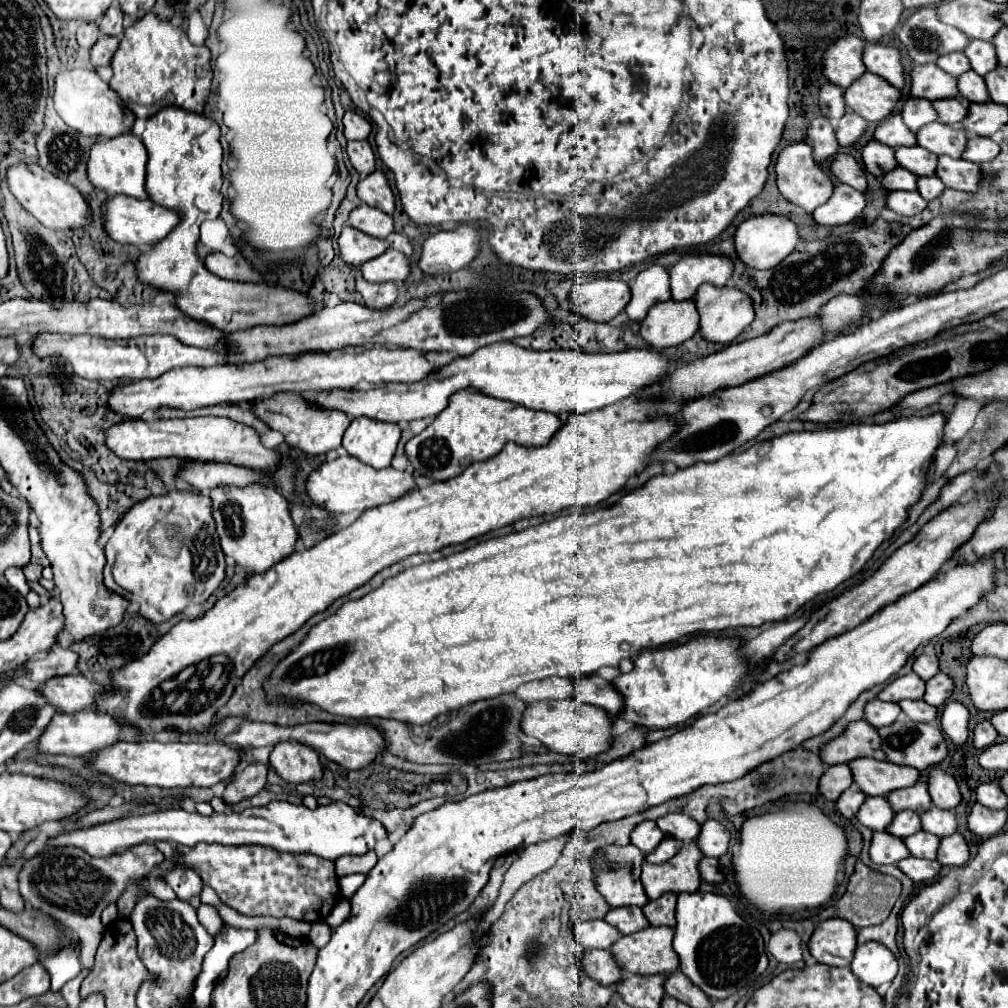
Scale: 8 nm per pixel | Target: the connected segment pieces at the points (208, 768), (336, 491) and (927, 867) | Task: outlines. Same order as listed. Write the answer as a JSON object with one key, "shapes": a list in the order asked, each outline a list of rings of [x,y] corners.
{"shapes":[[[[142,741],[142,743],[116,743],[92,757],[92,767],[108,773],[110,777],[130,785],[156,785],[156,787],[212,787],[216,783],[230,783],[240,763],[240,751],[222,743],[198,741]]],[[[342,455],[334,461],[322,463],[316,471],[312,471],[306,479],[306,495],[314,505],[326,509],[332,515],[342,515],[350,511],[366,511],[384,503],[392,503],[404,493],[408,493],[414,485],[414,475],[408,471],[396,471],[394,467],[372,469],[364,465],[360,459],[352,455]]],[[[906,857],[896,863],[906,877],[910,877],[914,883],[924,883],[932,881],[940,873],[940,863],[938,861],[928,861],[928,859],[916,859],[916,857]]]]}

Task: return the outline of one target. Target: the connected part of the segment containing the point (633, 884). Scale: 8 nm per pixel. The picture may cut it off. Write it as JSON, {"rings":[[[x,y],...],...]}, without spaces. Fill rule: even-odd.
{"rings":[[[610,845],[600,853],[598,863],[594,863],[596,885],[612,909],[616,909],[616,907],[642,907],[644,903],[648,903],[648,897],[646,897],[642,883],[640,883],[642,861],[644,861],[644,853],[640,849],[636,849],[634,845],[626,845],[626,847]]]}

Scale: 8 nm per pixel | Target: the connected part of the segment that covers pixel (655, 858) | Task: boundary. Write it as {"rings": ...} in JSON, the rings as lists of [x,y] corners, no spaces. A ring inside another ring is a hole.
{"rings":[[[666,837],[666,839],[656,847],[656,851],[646,857],[646,861],[648,861],[648,863],[656,863],[656,865],[658,865],[658,863],[664,863],[664,861],[672,859],[682,845],[684,845],[682,841],[676,841],[676,839],[672,839],[672,837]]]}

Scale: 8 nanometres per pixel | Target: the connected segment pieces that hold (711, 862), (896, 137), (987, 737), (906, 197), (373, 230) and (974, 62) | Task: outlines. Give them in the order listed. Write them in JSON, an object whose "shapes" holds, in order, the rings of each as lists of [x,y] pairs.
{"shapes":[[[[702,857],[700,863],[698,863],[698,871],[700,871],[700,877],[708,883],[722,883],[724,881],[722,871],[718,869],[718,859]]],[[[890,115],[876,125],[874,141],[880,141],[882,145],[888,145],[888,143],[916,143],[916,137],[914,137],[912,131],[908,131],[908,127],[904,125],[900,115]]],[[[982,721],[976,725],[974,739],[972,739],[974,749],[986,749],[986,747],[994,745],[996,741],[998,741],[998,735],[996,735],[996,729],[992,727],[990,721]]],[[[896,191],[886,195],[886,207],[898,215],[916,215],[926,209],[926,201],[918,191]]],[[[360,205],[350,213],[348,223],[356,229],[360,229],[362,233],[370,235],[370,237],[378,237],[378,239],[386,239],[392,231],[394,231],[394,221],[392,215],[370,207],[370,205]]],[[[970,41],[968,49],[964,49],[964,55],[968,57],[972,71],[974,69],[984,69],[984,71],[976,71],[978,75],[986,75],[988,71],[998,67],[992,41]]]]}

